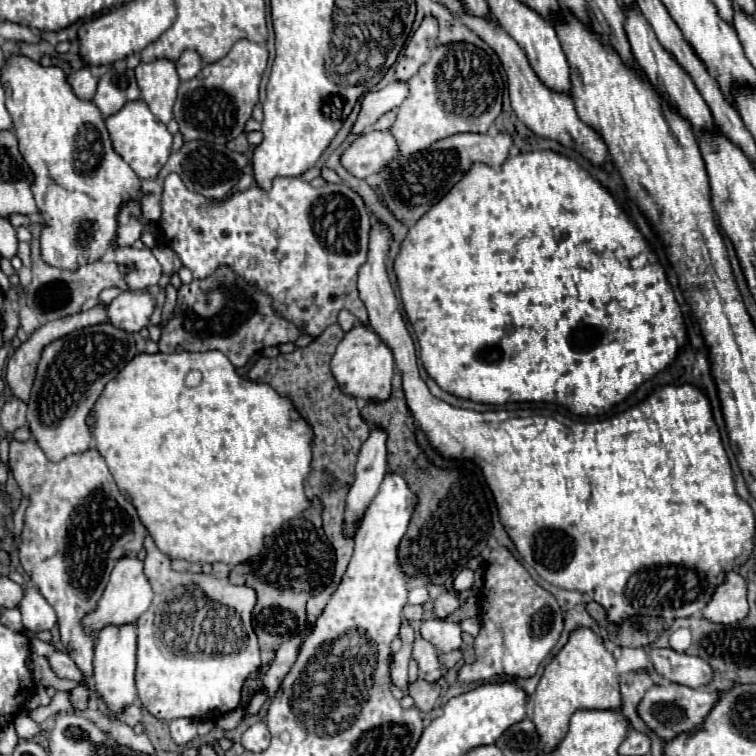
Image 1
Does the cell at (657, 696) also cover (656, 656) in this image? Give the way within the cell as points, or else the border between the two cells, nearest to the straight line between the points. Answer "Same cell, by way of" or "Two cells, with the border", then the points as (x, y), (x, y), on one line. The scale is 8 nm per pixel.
Two cells, with the border (660, 680), (665, 682), (677, 683), (678, 685), (685, 685), (686, 687), (708, 687)

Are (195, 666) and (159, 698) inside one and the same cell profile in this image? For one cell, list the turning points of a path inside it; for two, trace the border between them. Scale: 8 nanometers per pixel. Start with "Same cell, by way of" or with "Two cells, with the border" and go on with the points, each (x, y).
Same cell, by way of (178, 680)

